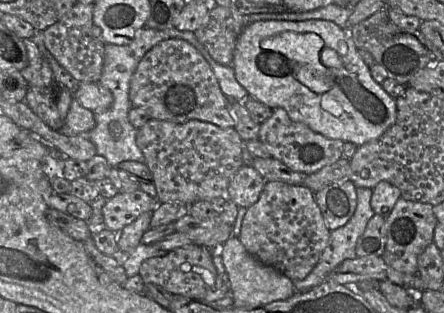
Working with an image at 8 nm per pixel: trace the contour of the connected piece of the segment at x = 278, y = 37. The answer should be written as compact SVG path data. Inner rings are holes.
M310 19L305 21L259 20L250 23L243 29L242 33L238 37L234 50L232 68L237 81L246 89L250 96L271 109L283 108L292 120L303 123L314 132L331 139L339 139L343 142L351 142L356 146L361 146L369 141L381 137L396 121L396 100L372 78L370 68L361 58L358 48L349 33L332 21L321 19ZM324 48L330 48L337 53L337 60L340 62L338 68L329 68L322 62L321 52Z

